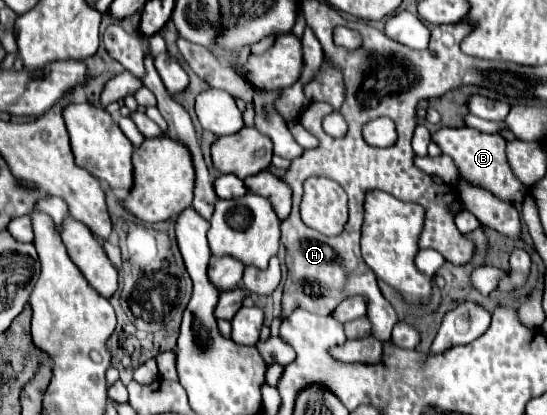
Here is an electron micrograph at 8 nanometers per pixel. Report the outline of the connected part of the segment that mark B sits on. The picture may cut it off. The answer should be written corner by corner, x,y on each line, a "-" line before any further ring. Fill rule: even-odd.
442,127
432,133
432,141
440,147
440,151
452,157
458,167
458,177
470,185
478,185
502,201
508,203
524,203
528,187
524,187
518,177
512,173
506,159
506,141
500,135
482,133
472,127

